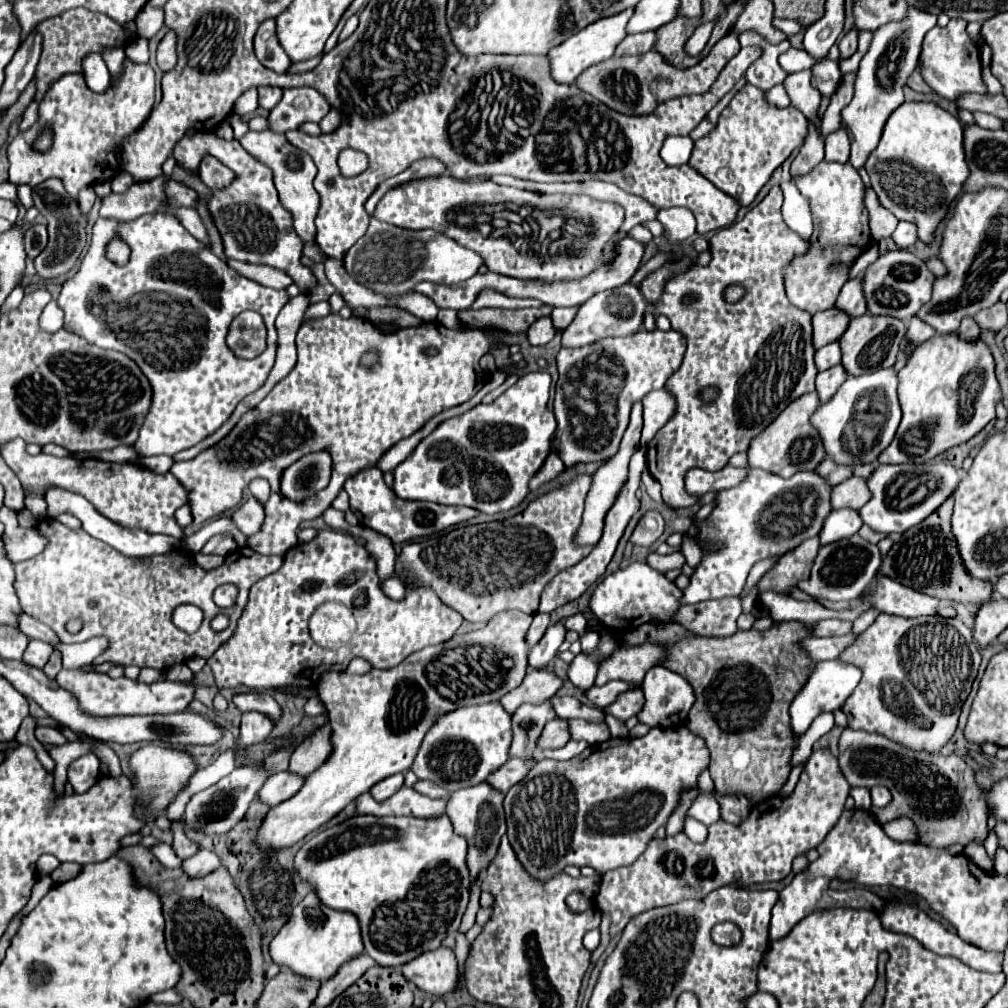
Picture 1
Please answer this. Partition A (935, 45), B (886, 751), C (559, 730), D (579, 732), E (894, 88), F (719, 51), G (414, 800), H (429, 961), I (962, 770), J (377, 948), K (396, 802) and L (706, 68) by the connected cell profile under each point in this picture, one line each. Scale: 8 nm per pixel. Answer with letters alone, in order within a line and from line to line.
A
B I
C
D
E
F L
G K
H
J

